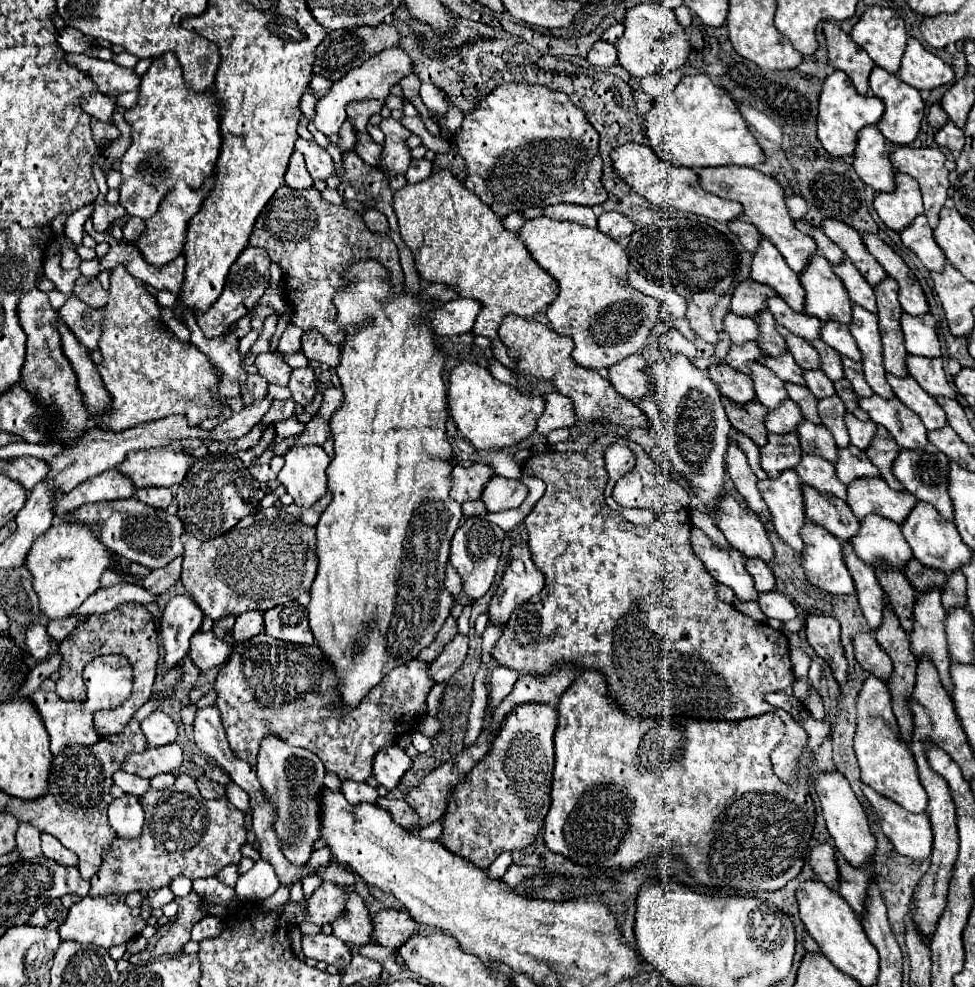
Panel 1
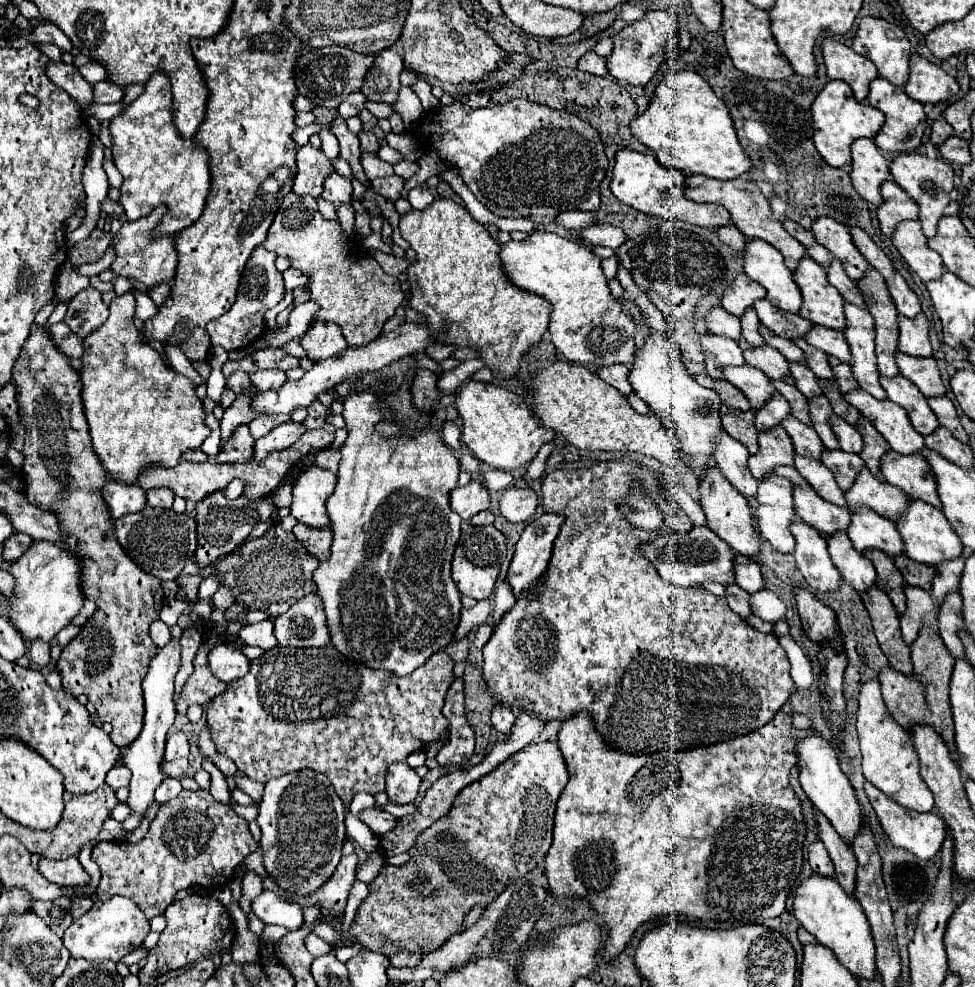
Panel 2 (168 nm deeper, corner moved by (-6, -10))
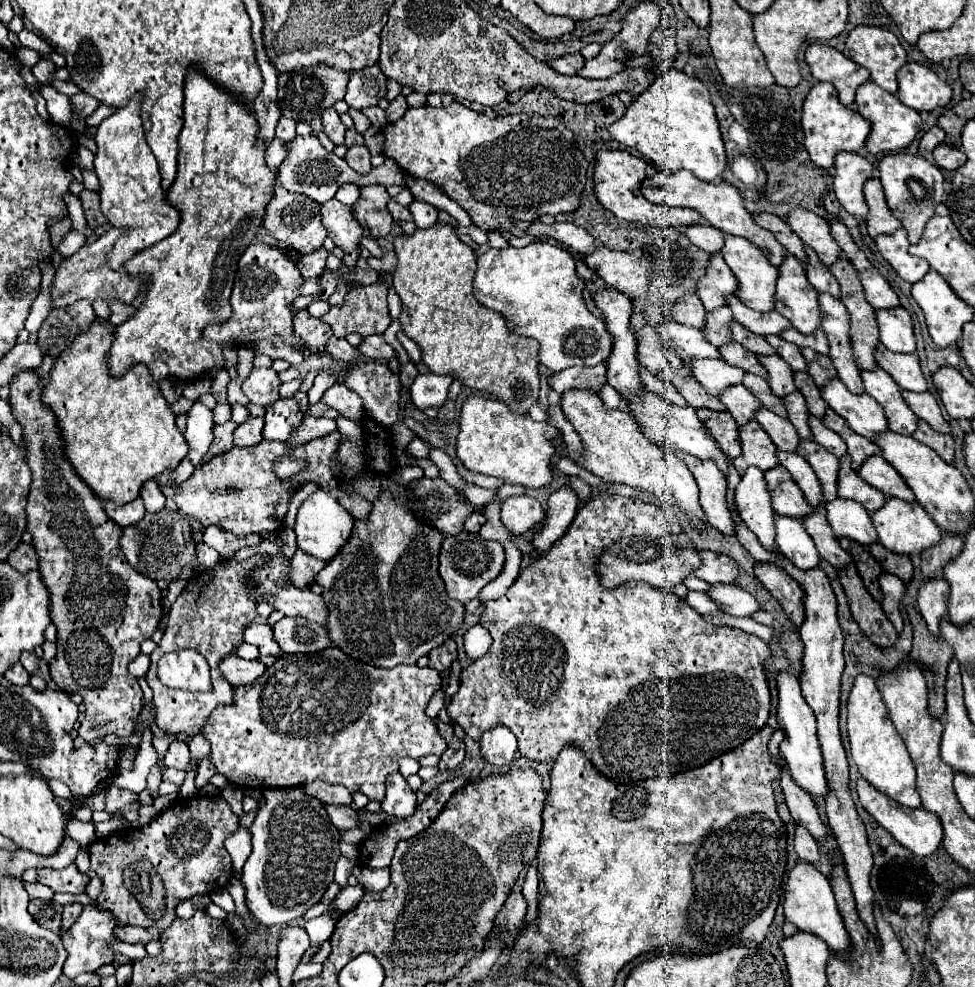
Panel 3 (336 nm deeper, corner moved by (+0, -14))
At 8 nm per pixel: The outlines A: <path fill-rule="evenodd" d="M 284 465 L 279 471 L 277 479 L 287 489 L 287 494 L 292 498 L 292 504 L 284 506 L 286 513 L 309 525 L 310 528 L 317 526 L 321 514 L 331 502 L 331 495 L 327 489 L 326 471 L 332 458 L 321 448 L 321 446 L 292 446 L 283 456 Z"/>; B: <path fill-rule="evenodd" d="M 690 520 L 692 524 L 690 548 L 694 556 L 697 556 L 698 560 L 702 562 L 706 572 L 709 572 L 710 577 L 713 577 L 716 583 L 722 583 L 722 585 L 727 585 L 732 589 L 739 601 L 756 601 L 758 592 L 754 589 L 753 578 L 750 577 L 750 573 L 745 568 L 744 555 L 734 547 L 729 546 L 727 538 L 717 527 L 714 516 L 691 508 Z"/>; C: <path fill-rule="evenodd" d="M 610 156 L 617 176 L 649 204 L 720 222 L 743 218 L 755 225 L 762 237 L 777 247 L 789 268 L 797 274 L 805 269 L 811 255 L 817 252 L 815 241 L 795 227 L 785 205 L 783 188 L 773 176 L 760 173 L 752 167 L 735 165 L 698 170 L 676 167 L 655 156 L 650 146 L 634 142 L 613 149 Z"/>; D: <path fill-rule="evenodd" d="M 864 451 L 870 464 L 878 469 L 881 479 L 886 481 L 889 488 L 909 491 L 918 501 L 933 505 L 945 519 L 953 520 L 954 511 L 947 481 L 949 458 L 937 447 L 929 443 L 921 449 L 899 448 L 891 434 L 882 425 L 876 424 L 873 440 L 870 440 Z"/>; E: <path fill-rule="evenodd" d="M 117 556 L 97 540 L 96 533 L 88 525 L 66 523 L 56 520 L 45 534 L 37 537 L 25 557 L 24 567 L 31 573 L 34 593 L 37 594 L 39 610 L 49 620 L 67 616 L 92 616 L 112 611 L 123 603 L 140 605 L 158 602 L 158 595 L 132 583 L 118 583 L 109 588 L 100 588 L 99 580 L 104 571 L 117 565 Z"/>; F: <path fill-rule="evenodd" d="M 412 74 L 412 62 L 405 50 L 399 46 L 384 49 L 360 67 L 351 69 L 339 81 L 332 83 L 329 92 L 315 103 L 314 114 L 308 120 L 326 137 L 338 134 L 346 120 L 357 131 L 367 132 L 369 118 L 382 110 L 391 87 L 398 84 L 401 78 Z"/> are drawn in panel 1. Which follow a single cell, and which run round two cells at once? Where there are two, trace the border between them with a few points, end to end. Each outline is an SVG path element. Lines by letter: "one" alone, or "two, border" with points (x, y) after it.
A: two, border (328, 492), (308, 507), (292, 504)
B: two, border (692, 526), (698, 527), (718, 546), (730, 546)
C: two, border (696, 170), (698, 183), (708, 192), (735, 200), (742, 208), (743, 217)
D: two, border (900, 448), (892, 460), (891, 472), (903, 485), (904, 489)
E: two, border (99, 588), (77, 606), (70, 615)
F: two, border (383, 100), (360, 99), (349, 102), (345, 106), (346, 119)

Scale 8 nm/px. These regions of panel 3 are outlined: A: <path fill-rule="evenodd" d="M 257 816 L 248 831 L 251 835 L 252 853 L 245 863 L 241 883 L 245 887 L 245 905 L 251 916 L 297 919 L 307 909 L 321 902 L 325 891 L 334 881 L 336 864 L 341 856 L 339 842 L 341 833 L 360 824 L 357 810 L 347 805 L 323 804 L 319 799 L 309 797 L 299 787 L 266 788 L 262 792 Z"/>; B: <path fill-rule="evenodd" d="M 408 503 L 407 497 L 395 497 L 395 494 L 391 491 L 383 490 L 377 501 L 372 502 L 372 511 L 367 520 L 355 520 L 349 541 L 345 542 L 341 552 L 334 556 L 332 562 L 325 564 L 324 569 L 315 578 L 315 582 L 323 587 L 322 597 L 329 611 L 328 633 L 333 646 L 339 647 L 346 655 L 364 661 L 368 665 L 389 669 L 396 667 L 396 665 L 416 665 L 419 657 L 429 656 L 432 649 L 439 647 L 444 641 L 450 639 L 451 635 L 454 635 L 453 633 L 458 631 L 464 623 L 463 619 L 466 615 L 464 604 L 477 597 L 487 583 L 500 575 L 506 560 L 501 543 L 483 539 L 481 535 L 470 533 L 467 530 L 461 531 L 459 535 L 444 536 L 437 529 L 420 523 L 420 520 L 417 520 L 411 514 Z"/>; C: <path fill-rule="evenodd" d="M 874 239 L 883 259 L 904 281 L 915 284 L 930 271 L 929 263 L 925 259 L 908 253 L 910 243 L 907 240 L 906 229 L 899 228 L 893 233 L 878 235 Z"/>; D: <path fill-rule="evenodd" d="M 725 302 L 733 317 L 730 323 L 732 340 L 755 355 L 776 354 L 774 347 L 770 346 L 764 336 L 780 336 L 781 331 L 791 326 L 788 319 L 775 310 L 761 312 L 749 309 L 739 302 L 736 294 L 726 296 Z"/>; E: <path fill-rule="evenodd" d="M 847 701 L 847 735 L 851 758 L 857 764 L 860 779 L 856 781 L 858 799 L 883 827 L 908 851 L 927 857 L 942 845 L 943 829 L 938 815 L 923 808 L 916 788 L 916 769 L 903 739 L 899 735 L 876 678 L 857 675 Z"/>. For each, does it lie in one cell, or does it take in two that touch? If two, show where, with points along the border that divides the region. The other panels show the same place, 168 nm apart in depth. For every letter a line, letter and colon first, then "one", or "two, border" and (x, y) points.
A: two, border (324, 804), (324, 810), (328, 818), (341, 832)
B: two, border (444, 536), (440, 542), (437, 555), (438, 575), (444, 583), (446, 592), (463, 604)
C: one
D: two, border (733, 320), (736, 320), (754, 333), (763, 336)
E: two, border (860, 776), (866, 778), (878, 790), (884, 792), (900, 804), (911, 808), (921, 806)

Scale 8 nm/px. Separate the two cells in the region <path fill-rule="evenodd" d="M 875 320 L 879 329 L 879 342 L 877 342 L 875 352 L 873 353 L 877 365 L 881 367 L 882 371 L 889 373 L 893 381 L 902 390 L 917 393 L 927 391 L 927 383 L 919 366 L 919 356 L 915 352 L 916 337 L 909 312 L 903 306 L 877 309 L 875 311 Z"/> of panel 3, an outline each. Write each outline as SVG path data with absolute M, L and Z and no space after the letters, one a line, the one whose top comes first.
M903 306L877 309L875 320L879 329L879 342L887 350L906 354L915 352L913 323Z
M877 342L875 346L875 361L882 371L889 373L893 381L902 390L922 393L927 391L927 383L921 367L919 366L919 356L913 353L895 353L886 349L885 345Z

